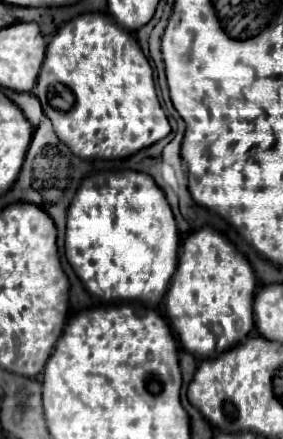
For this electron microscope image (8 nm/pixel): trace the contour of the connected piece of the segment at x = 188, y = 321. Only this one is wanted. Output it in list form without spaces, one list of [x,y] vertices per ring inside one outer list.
[[[203,227],[199,231],[193,231],[183,241],[179,265],[165,295],[165,311],[167,311],[169,325],[179,337],[181,345],[191,355],[203,359],[219,357],[223,351],[245,341],[249,331],[253,329],[253,293],[255,293],[255,273],[249,261],[219,231],[211,227]]]

